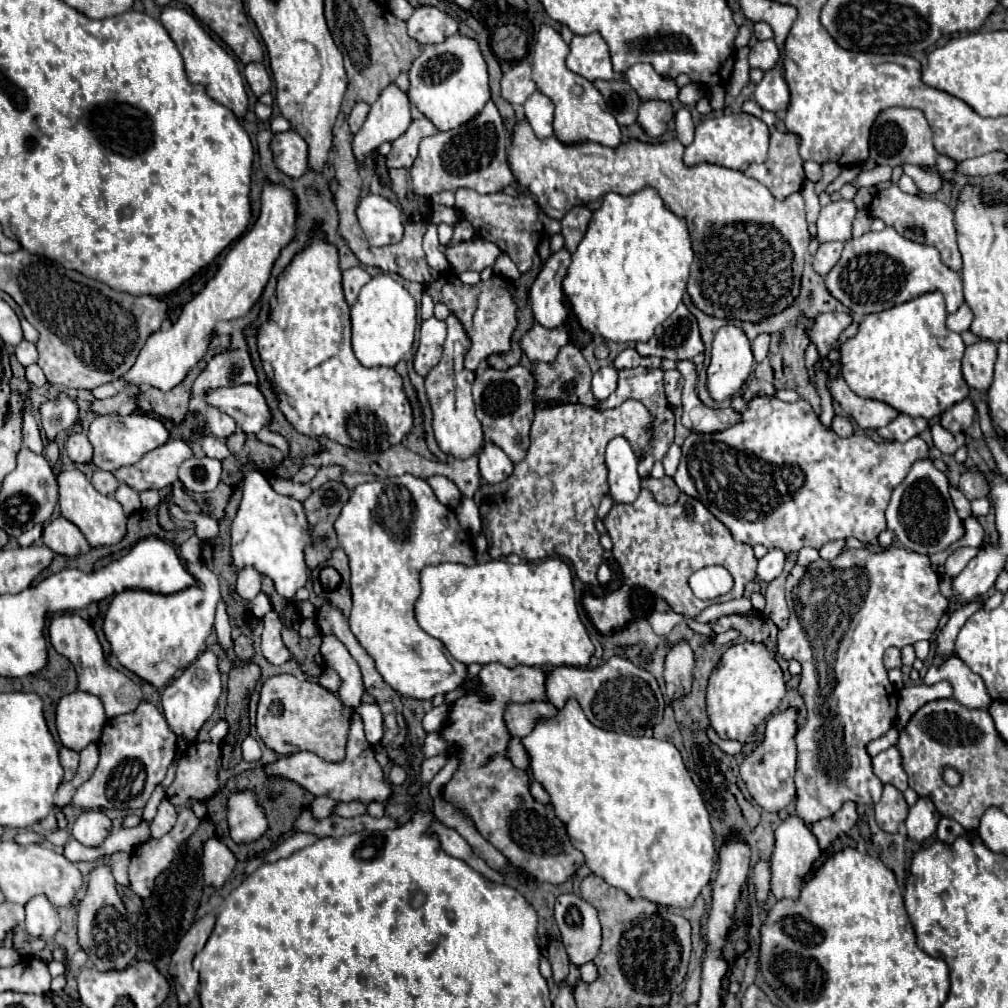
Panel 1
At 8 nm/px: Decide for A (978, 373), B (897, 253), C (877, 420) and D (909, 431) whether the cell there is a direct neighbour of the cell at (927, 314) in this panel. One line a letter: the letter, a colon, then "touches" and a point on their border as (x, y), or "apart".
A: touches (962, 371)
B: touches (910, 300)
C: touches (866, 397)
D: touches (916, 417)

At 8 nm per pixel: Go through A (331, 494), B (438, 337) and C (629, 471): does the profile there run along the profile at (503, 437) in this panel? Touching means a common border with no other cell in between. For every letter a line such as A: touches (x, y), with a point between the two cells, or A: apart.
A: apart
B: apart
C: apart

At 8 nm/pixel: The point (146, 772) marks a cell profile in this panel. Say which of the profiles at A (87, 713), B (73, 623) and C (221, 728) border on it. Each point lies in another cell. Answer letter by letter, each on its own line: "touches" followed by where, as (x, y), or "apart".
A: touches (101, 732)
B: touches (127, 712)
C: apart

